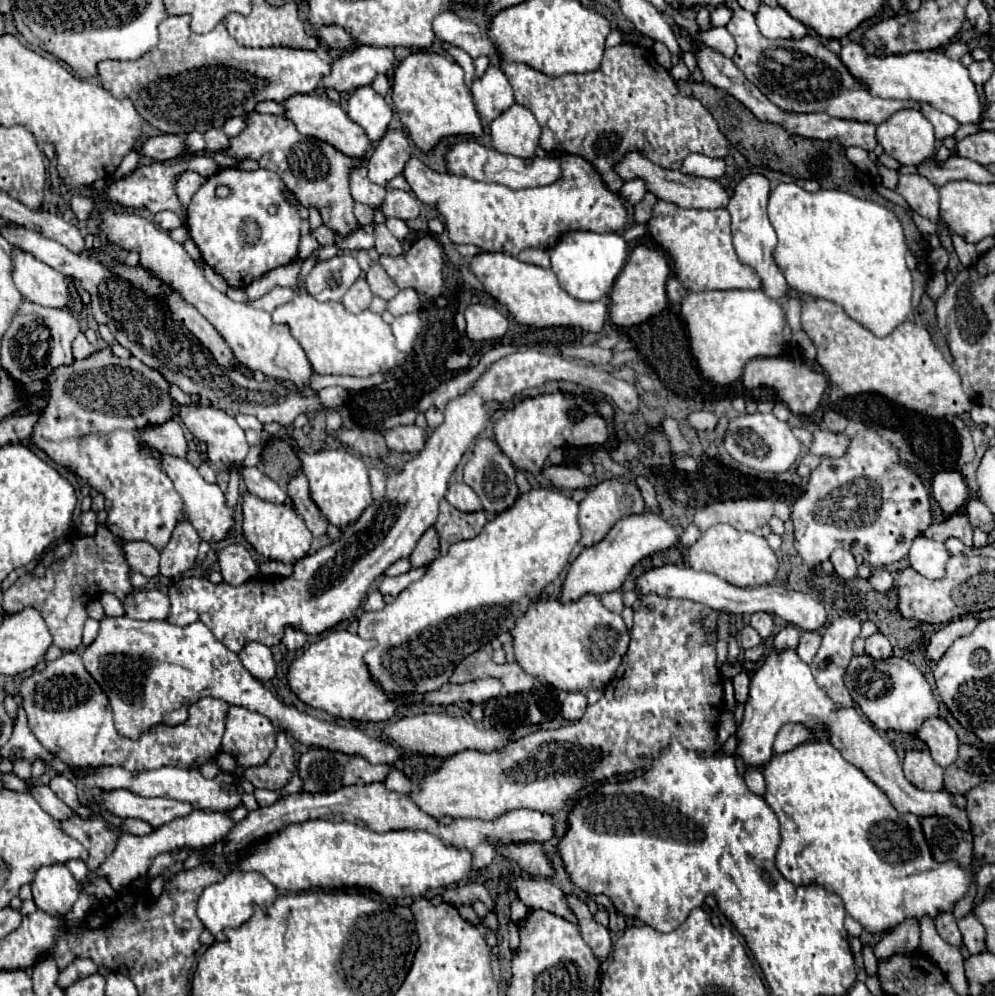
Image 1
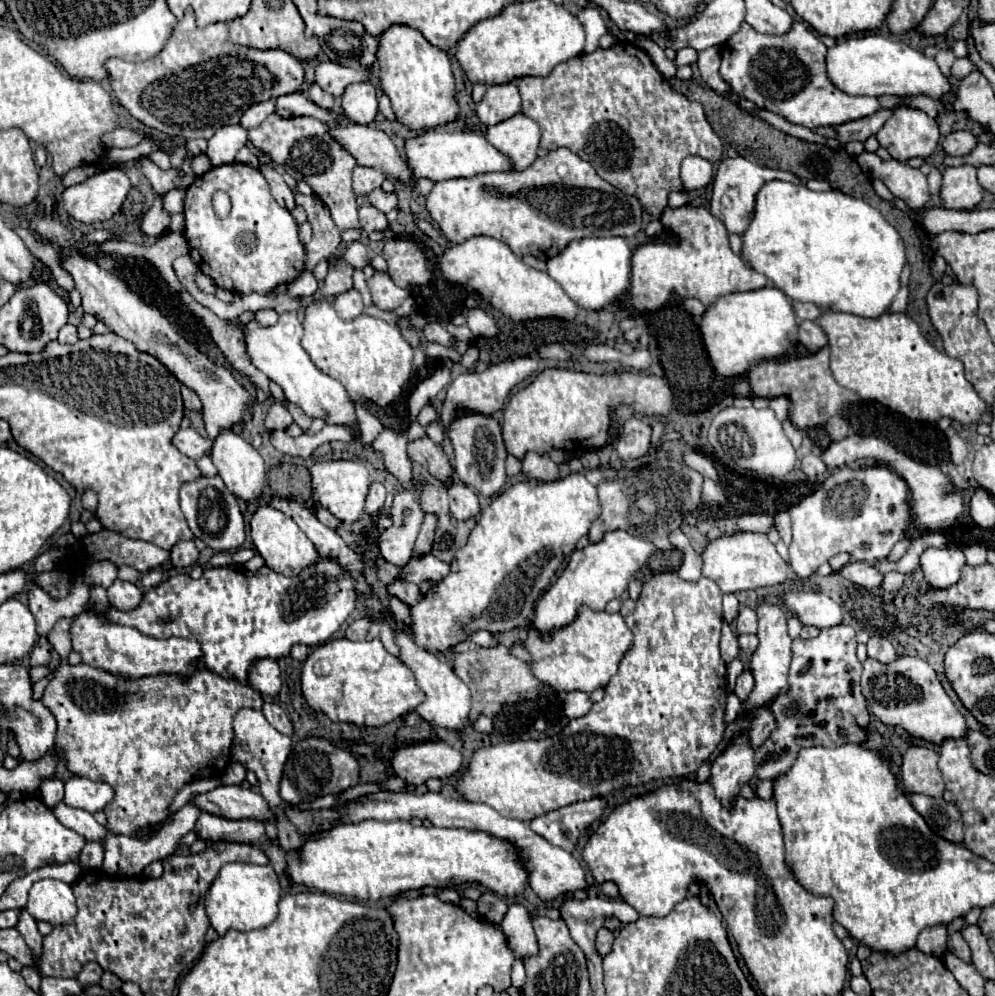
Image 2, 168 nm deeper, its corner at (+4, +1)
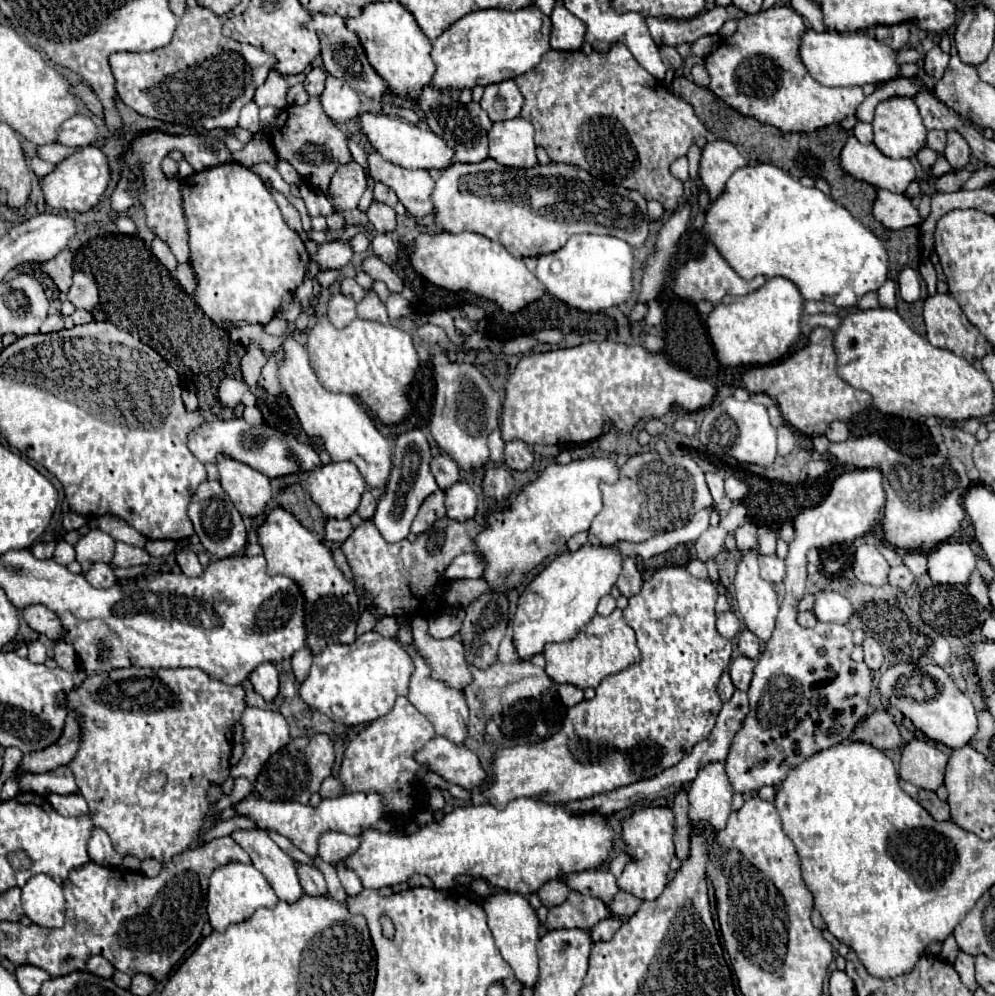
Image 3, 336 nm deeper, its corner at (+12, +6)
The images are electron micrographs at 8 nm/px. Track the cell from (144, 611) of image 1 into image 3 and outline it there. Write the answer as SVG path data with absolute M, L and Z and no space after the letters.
M94 563L84 577L88 579L88 583L92 583L94 587L100 587L100 589L112 587L112 585L116 585L116 581L118 581L118 579L114 577L114 573L112 573L112 569L110 569L108 563Z

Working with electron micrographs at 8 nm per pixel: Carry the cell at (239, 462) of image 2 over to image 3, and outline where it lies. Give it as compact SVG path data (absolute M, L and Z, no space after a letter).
M224 455L218 457L218 471L222 489L242 515L258 517L264 513L272 499L272 487L266 475Z

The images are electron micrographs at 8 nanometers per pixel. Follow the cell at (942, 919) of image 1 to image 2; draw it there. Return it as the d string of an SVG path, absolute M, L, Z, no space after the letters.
M952 932L952 934L948 936L948 952L952 952L952 954L956 954L958 958L970 962L970 948L968 948L968 944L964 942L964 938L960 936L960 932Z

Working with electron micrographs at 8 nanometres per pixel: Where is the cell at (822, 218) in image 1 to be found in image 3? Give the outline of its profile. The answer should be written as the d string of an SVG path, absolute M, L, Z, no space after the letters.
M750 163L740 167L714 201L708 197L708 191L700 187L698 211L704 213L704 233L708 241L742 279L754 279L756 275L786 277L796 283L806 301L830 301L842 309L856 307L868 291L878 291L878 287L886 281L888 255L884 243L844 207L828 199L820 189L800 185L798 179L790 177L776 165Z

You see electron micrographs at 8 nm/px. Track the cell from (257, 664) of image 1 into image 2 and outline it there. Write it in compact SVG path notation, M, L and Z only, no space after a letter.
M260 658L250 666L248 672L248 684L262 694L276 696L280 692L280 670L276 660L272 658Z

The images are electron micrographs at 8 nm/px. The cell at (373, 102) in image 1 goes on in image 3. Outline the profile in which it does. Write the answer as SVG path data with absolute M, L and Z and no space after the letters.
M328 75L320 95L320 105L332 121L350 121L360 111L360 95L344 79Z

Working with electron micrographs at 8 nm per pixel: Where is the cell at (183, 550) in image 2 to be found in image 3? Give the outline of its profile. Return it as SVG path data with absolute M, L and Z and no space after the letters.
M178 549L176 561L178 561L182 573L188 575L188 577L196 577L196 575L200 575L200 571L202 571L202 565L200 565L196 553L190 551L190 549Z

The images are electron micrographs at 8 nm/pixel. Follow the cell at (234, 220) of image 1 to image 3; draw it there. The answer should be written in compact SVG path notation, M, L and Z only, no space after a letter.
M232 161L184 179L182 199L190 233L190 265L196 275L196 289L192 293L194 301L220 327L234 327L240 321L268 325L276 317L286 295L294 293L306 279L310 255L300 235L286 225L264 181L250 169Z

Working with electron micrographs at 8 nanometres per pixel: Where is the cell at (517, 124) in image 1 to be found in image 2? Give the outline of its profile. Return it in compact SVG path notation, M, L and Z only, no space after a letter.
M516 114L500 124L490 126L486 132L486 140L496 150L510 156L514 160L514 168L520 172L536 160L540 128L532 118Z

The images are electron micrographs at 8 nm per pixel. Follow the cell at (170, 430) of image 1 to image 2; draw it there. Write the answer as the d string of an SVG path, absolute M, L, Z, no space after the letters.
M188 428L188 430L178 430L176 436L172 438L172 446L176 446L182 454L188 458L202 458L204 454L210 454L212 442L208 442L198 430Z

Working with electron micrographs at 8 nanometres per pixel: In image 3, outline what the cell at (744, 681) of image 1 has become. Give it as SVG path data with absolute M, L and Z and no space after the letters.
M740 655L738 659L732 661L730 665L730 677L732 677L732 683L736 689L740 691L748 691L750 687L750 681L752 681L752 671L754 671L754 661Z

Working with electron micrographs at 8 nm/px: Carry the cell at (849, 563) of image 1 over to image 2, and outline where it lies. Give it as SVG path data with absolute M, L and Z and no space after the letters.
M848 562L840 568L840 574L862 588L876 588L882 584L882 574L868 562Z

